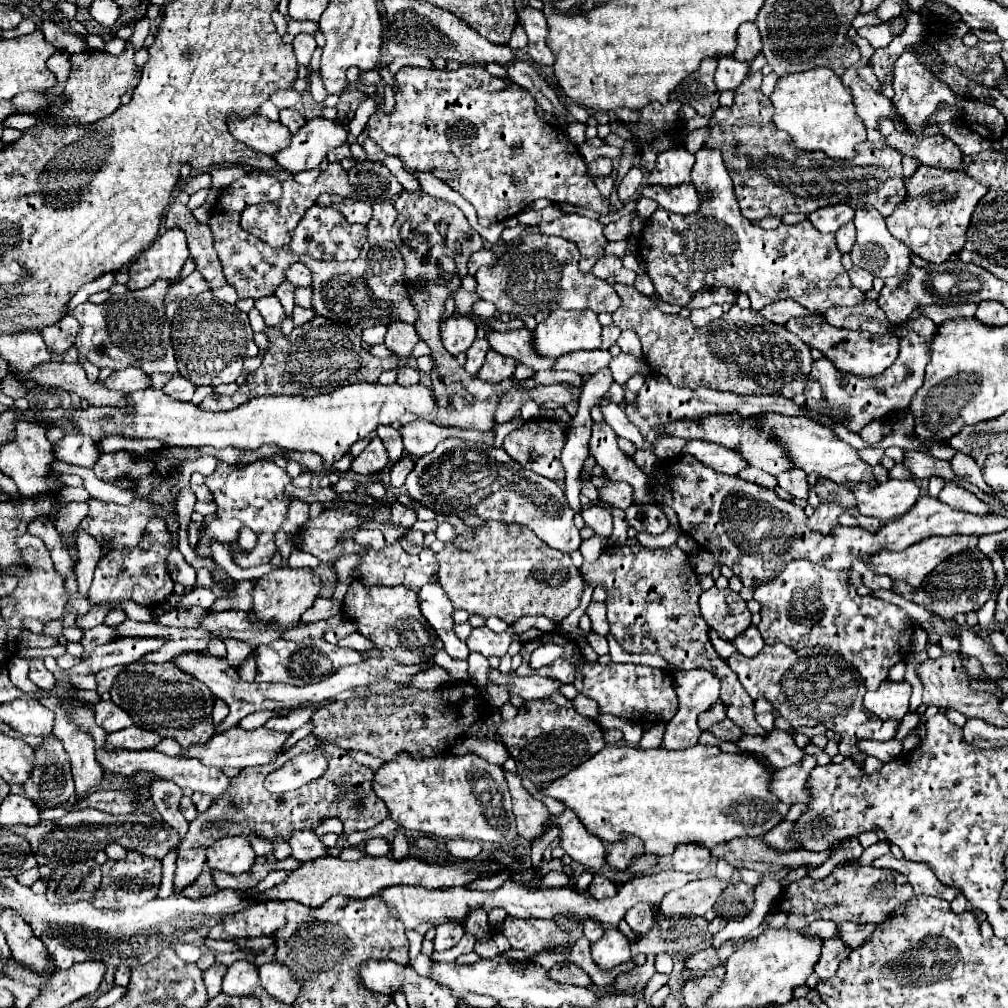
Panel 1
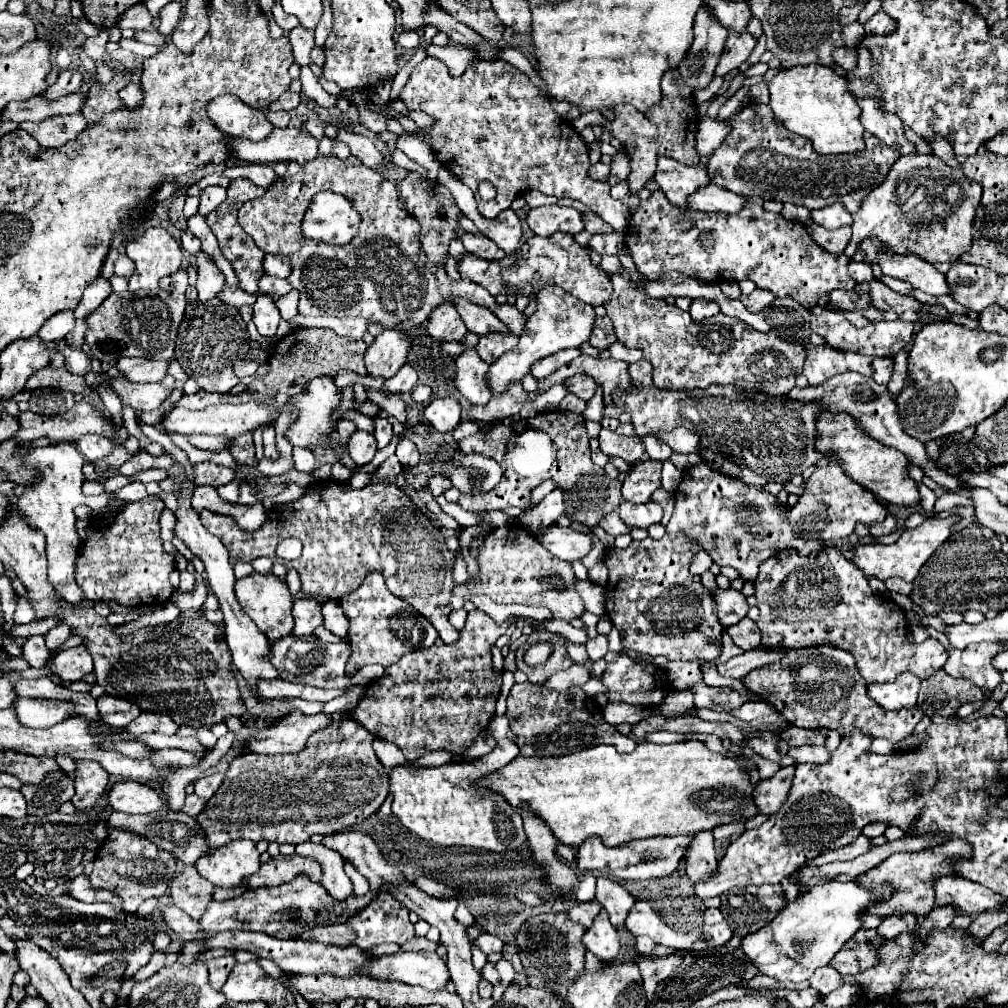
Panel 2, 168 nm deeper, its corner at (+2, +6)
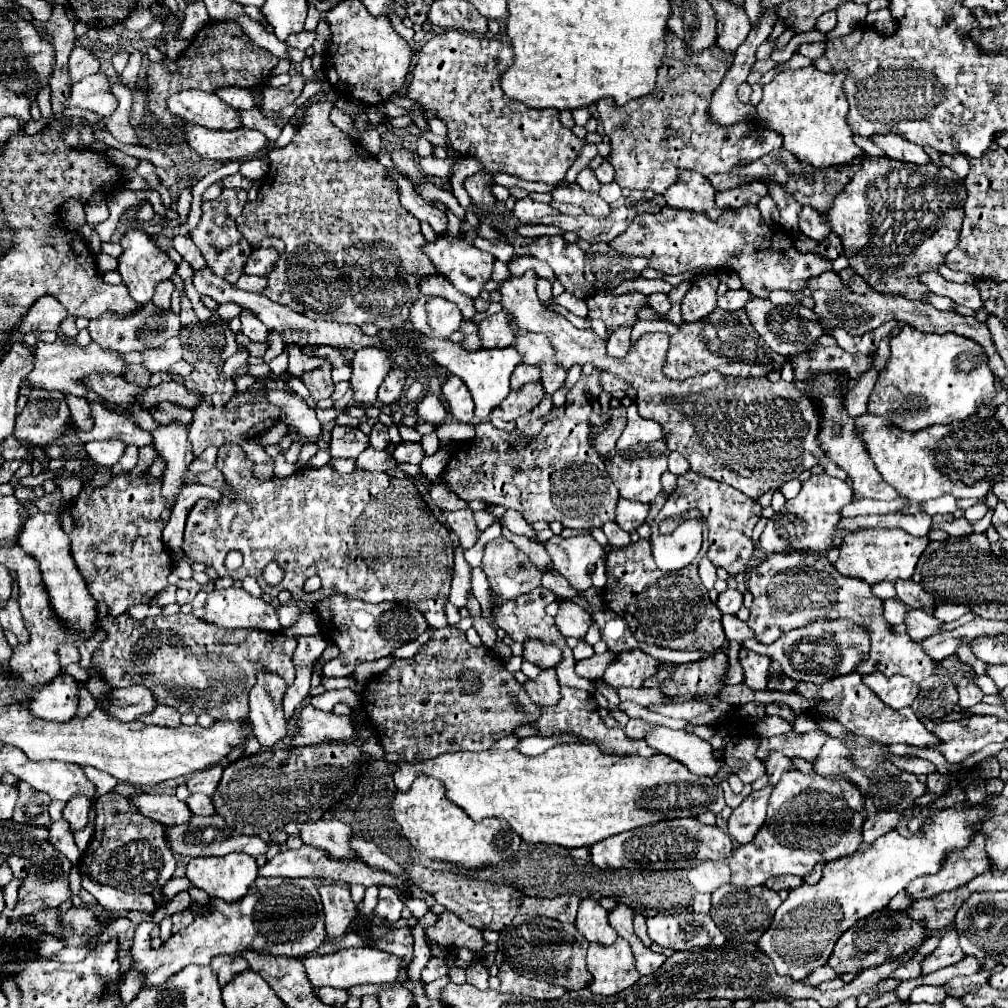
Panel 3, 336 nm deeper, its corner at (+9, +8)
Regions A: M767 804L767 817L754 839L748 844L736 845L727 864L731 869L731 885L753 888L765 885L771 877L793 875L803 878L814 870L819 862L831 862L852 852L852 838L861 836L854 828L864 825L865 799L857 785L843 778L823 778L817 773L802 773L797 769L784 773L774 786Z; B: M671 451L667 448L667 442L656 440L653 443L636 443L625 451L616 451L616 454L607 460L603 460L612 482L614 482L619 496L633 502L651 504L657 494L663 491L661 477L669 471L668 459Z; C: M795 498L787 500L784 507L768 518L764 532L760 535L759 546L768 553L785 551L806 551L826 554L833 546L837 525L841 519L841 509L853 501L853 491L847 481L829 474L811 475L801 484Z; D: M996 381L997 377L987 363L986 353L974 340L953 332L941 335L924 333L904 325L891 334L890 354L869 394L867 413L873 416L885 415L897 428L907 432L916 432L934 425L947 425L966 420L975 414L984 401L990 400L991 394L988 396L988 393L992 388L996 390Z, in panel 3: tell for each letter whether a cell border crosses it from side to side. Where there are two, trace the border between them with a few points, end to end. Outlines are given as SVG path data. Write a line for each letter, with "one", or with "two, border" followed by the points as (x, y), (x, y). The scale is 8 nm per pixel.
A: one
B: one
C: one
D: one

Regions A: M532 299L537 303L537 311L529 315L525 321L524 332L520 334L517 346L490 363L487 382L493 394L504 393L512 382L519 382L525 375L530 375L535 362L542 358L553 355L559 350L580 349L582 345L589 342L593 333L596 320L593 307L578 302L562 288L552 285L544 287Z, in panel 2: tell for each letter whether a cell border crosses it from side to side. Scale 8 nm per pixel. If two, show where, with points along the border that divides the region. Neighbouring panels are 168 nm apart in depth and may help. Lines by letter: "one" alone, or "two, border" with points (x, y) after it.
A: one

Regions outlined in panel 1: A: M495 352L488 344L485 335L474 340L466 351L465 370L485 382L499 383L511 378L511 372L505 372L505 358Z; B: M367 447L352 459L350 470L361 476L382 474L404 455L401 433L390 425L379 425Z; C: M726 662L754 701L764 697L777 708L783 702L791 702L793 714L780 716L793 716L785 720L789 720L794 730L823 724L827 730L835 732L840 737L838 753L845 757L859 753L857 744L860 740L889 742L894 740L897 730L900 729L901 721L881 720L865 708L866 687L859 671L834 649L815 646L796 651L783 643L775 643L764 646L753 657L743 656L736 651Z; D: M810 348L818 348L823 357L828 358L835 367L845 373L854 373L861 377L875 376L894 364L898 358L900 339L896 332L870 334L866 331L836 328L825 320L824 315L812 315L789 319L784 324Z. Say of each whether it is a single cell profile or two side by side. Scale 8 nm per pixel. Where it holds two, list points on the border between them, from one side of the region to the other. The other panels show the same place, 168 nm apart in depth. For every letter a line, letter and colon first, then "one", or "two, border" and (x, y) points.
A: two, border (490, 349), (486, 352), (476, 375)
B: two, border (376, 434), (386, 452), (389, 464)
C: one
D: one

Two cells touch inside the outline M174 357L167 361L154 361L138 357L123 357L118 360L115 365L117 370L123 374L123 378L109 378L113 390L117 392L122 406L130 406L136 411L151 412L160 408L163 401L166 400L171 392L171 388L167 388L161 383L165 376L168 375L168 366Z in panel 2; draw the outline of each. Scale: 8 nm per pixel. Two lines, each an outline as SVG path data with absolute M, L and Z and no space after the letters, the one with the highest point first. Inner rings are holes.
M123 357L115 365L127 381L134 383L154 383L168 375L168 366L174 357L167 361L154 361L138 357Z
M109 378L113 390L117 392L122 406L130 406L136 411L151 412L160 408L171 392L161 381L154 383L134 383L123 378Z

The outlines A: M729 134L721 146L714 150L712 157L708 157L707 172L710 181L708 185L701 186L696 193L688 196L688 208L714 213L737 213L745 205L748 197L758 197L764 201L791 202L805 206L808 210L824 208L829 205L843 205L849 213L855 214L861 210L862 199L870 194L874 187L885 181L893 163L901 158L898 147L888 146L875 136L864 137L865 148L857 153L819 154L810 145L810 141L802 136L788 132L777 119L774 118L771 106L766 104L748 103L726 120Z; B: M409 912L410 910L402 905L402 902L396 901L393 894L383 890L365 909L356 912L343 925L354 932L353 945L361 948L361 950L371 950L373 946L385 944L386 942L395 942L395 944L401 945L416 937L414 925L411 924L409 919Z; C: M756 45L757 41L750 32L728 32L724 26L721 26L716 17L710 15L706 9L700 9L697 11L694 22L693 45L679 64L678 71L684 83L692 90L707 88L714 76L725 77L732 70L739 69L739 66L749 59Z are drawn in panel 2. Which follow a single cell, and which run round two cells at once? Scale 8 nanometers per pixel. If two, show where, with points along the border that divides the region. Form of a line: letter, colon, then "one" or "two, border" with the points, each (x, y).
A: two, border (710, 181), (725, 187), (731, 192), (740, 194), (745, 199)
B: one
C: two, border (729, 32), (714, 68), (714, 75)

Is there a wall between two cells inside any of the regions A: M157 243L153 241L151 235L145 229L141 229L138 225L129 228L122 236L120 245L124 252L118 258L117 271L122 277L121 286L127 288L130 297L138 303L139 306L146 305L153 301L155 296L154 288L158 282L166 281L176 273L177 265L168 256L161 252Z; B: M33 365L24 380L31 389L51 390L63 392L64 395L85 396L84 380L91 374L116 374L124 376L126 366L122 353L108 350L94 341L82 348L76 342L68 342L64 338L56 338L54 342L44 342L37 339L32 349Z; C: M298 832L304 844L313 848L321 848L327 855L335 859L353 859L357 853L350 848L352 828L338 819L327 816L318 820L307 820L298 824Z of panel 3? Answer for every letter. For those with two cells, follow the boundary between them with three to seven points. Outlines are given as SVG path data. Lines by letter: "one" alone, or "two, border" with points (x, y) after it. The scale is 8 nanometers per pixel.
A: one
B: one
C: one

